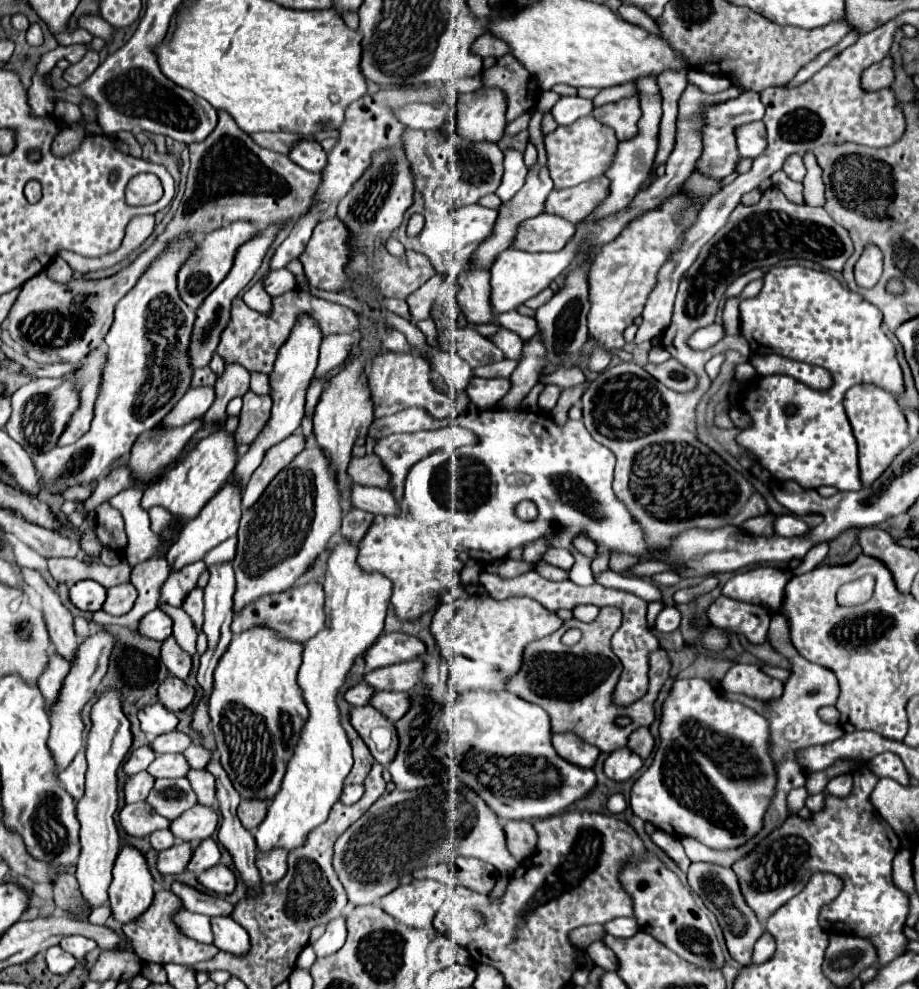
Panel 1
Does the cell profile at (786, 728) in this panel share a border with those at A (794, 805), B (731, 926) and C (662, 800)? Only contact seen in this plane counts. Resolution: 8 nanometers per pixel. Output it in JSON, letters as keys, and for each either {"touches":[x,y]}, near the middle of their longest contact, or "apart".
{"A":{"touches":[787,796]},"B":{"touches":[713,863]},"C":{"touches":[775,785]}}

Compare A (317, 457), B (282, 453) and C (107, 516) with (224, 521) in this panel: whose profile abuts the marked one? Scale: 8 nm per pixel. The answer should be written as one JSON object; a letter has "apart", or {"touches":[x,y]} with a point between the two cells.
{"A":{"touches":[238,522]},"B":{"touches":[240,499]},"C":"apart"}

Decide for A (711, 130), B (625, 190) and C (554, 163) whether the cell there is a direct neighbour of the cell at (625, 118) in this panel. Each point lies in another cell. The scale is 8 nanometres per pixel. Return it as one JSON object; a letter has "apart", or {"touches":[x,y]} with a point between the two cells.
{"A":"apart","B":{"touches":[637,123]},"C":{"touches":[607,126]}}

